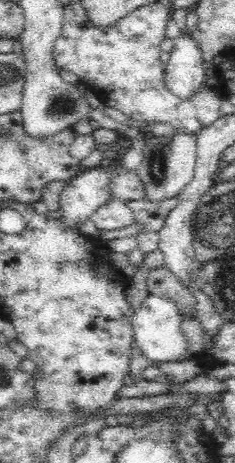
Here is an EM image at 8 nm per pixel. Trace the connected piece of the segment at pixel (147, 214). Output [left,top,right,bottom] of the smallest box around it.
[125,196,177,232]

